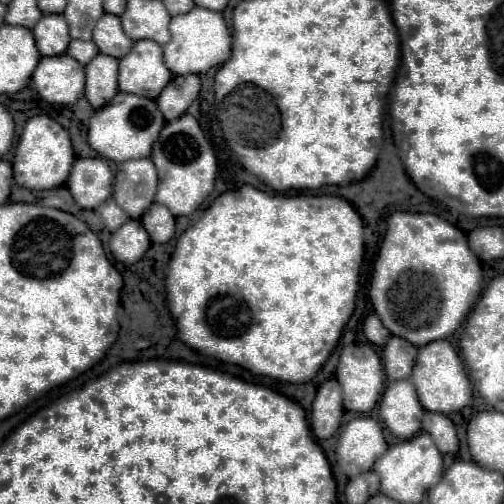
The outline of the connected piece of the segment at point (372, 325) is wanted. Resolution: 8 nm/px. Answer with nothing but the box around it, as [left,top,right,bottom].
[362,313,390,347]

